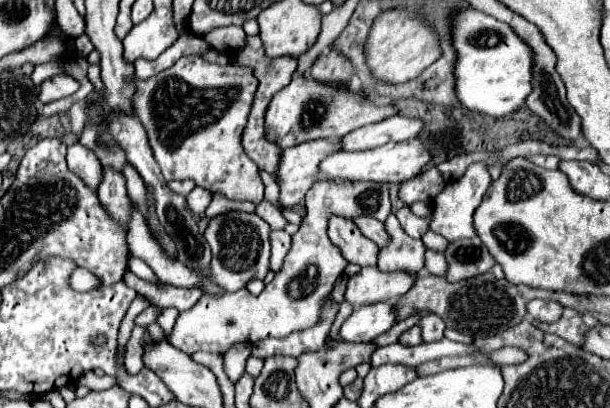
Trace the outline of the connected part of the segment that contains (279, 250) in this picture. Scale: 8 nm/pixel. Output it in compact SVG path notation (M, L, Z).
M273 231L271 233L271 271L273 273L279 273L281 265L283 265L283 259L287 255L287 251L291 249L291 237L285 233L285 231Z

